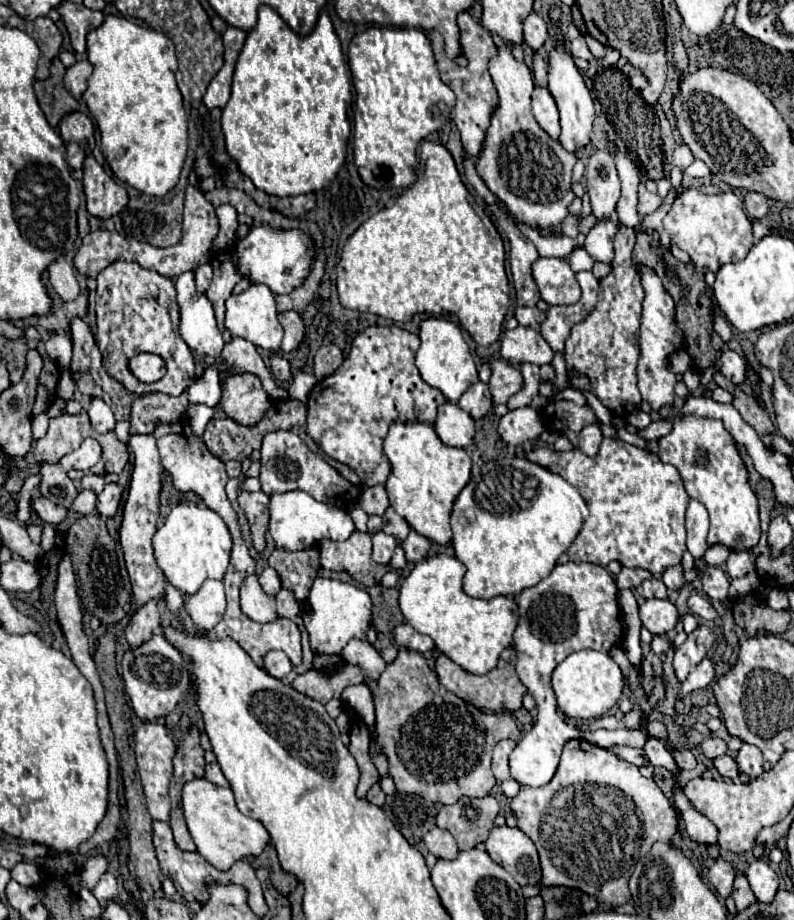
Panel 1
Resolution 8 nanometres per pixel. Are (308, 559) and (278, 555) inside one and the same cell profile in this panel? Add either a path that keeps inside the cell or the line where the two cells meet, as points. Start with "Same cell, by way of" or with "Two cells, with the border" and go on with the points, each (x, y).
Same cell, by way of (293, 556)

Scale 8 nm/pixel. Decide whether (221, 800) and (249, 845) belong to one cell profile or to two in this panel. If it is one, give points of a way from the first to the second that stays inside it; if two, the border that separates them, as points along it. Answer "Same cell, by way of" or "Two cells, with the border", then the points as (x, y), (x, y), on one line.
Same cell, by way of (241, 837)

